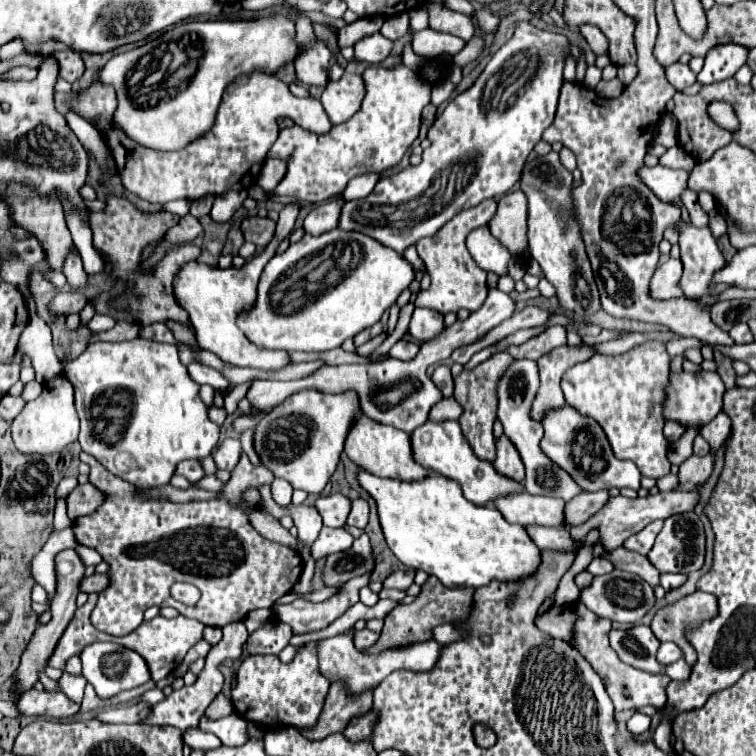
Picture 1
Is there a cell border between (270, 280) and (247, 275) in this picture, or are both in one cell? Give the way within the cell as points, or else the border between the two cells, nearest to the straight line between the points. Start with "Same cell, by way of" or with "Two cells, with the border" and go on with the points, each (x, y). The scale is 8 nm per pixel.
Two cells, with the border (276, 254), (266, 264), (260, 276), (256, 301), (250, 309), (245, 309), (238, 314), (237, 325), (241, 330)

